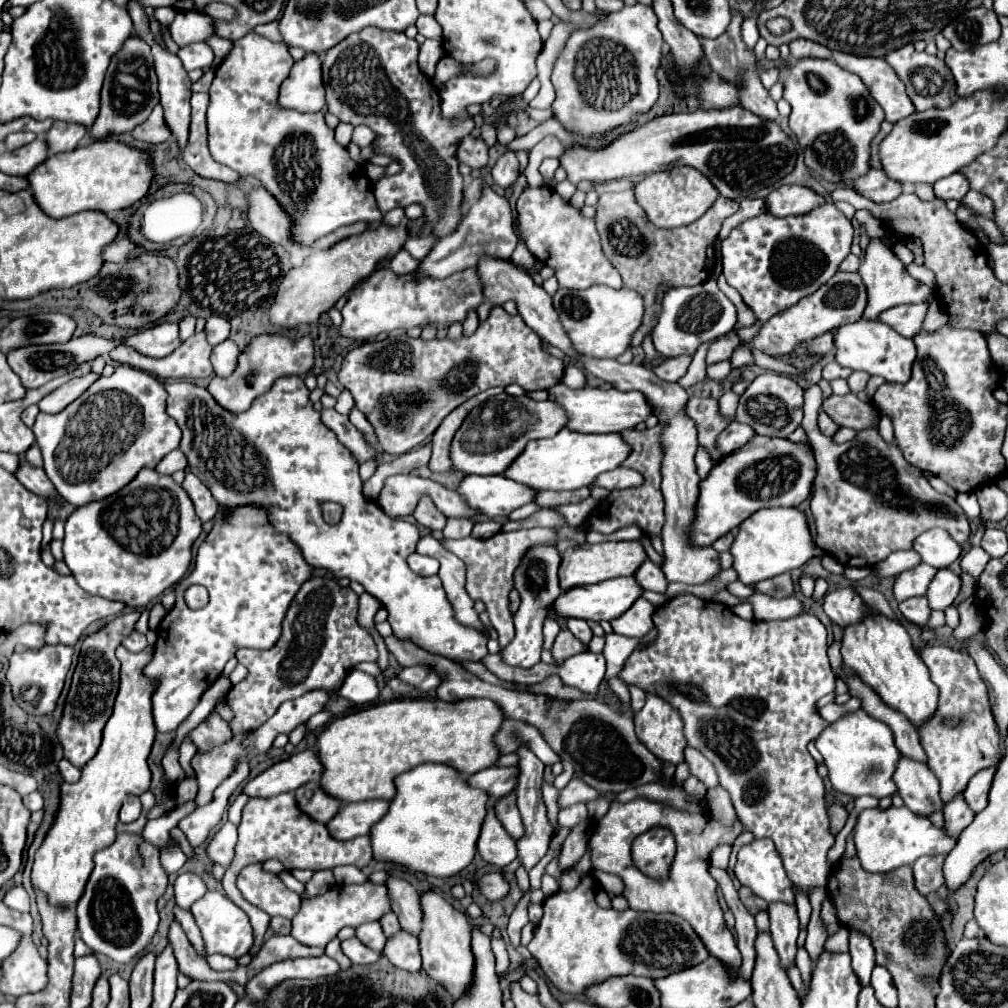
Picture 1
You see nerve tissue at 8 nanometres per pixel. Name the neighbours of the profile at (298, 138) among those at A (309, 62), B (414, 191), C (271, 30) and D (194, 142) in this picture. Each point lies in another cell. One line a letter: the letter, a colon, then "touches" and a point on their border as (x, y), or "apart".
A: touches (291, 108)
B: touches (375, 200)
C: touches (265, 37)
D: touches (207, 142)

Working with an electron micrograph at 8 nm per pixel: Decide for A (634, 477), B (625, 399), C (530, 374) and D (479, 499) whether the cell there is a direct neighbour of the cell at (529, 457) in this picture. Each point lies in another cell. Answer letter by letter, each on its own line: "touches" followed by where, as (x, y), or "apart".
A: touches (604, 472)
B: touches (590, 433)
C: apart
D: touches (519, 483)

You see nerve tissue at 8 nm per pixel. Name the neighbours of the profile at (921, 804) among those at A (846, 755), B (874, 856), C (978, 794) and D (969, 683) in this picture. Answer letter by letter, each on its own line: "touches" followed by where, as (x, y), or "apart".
A: touches (893, 774)
B: touches (914, 812)
C: apart
D: touches (937, 781)

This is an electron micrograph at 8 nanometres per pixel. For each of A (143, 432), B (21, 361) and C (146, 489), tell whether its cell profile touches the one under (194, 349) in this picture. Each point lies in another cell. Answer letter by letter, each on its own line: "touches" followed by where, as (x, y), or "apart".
A: touches (141, 370)
B: touches (114, 348)
C: apart

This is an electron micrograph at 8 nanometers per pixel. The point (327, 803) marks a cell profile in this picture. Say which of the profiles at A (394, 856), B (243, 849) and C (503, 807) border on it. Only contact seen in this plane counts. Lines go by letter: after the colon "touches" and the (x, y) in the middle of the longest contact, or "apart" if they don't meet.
A: apart
B: touches (304, 812)
C: apart

